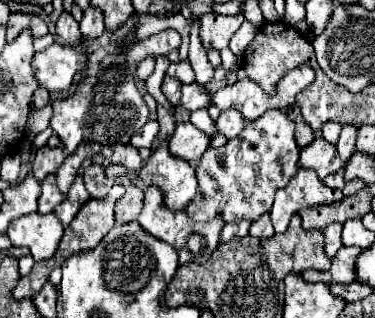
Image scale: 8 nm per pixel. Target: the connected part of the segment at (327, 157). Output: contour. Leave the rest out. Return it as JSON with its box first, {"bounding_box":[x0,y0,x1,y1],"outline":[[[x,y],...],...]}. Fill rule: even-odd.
{"bounding_box":[298,138,342,180],"outline":[[[316,138],[310,146],[302,148],[298,164],[300,168],[312,168],[320,176],[320,180],[342,168],[342,160],[338,158],[336,148],[324,138]]]}

